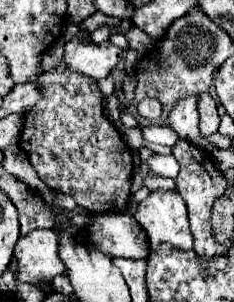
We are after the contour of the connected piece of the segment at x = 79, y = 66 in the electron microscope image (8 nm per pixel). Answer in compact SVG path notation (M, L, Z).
M72 38L64 48L64 60L70 70L100 80L106 78L122 60L122 48L114 46L112 42L94 44L92 40Z

